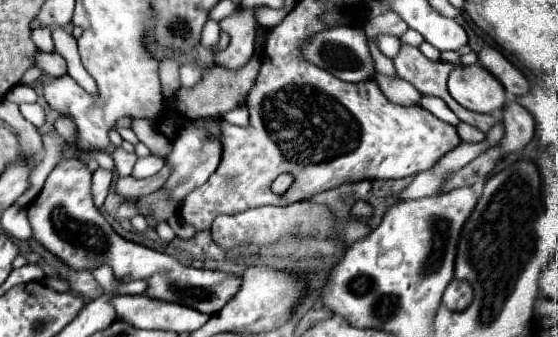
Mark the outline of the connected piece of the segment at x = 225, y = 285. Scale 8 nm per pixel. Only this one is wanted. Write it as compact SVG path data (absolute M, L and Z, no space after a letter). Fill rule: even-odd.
M78 158L60 160L60 164L50 172L42 192L28 206L26 216L34 230L34 240L38 240L46 250L62 258L68 266L76 270L92 270L102 264L102 256L112 256L114 276L120 282L148 280L156 274L156 298L180 302L190 308L196 308L204 314L216 314L230 302L230 296L236 294L242 286L242 278L218 270L196 270L182 266L174 256L156 252L152 248L134 244L120 238L100 210L92 202L92 172Z

